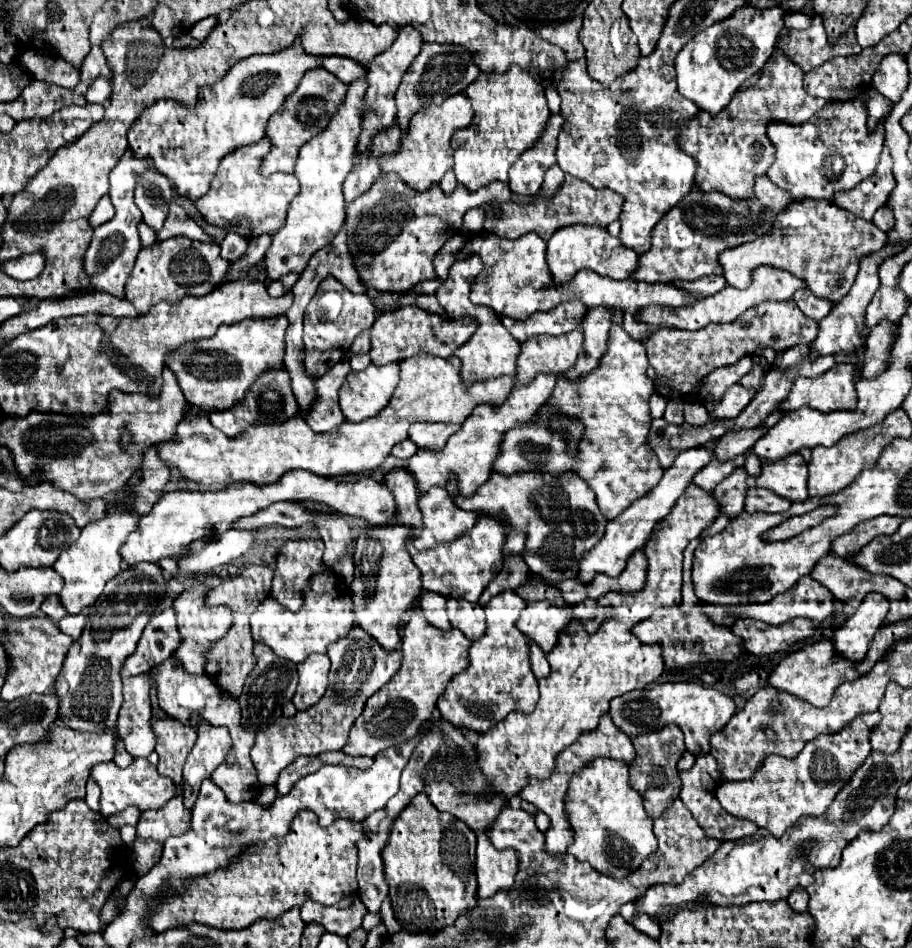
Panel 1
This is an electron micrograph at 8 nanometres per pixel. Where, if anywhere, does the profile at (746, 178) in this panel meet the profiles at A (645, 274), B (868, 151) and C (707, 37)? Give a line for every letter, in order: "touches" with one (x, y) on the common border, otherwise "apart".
A: touches (728, 195)
B: touches (791, 124)
C: touches (720, 110)

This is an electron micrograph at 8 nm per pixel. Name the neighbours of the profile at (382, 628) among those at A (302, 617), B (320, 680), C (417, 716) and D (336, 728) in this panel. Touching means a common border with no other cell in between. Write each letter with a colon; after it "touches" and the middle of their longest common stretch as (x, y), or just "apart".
A: touches (351, 606)
B: apart
C: touches (401, 640)
D: touches (375, 640)

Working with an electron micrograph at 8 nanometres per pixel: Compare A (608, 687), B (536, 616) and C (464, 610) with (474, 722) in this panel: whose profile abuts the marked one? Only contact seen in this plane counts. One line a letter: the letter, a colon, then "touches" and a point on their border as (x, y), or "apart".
A: touches (518, 712)
B: touches (520, 629)
C: touches (485, 624)

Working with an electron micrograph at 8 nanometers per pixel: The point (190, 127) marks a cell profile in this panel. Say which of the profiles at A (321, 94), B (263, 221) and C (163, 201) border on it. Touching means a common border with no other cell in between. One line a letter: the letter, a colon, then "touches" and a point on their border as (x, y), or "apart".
A: touches (287, 97)
B: touches (220, 162)
C: touches (165, 176)

